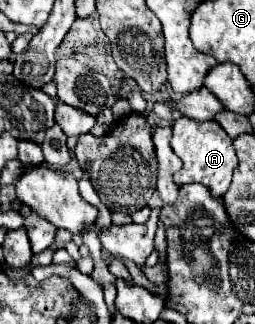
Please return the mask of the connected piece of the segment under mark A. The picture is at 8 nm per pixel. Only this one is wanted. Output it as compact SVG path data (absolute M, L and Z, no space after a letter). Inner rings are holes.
M181 116L179 120L173 122L171 148L183 160L183 168L177 172L177 176L173 176L179 186L189 182L199 182L207 186L215 196L223 196L229 190L233 172L239 166L239 160L233 148L233 140L227 136L221 124L217 124L215 120L197 122L189 116Z

